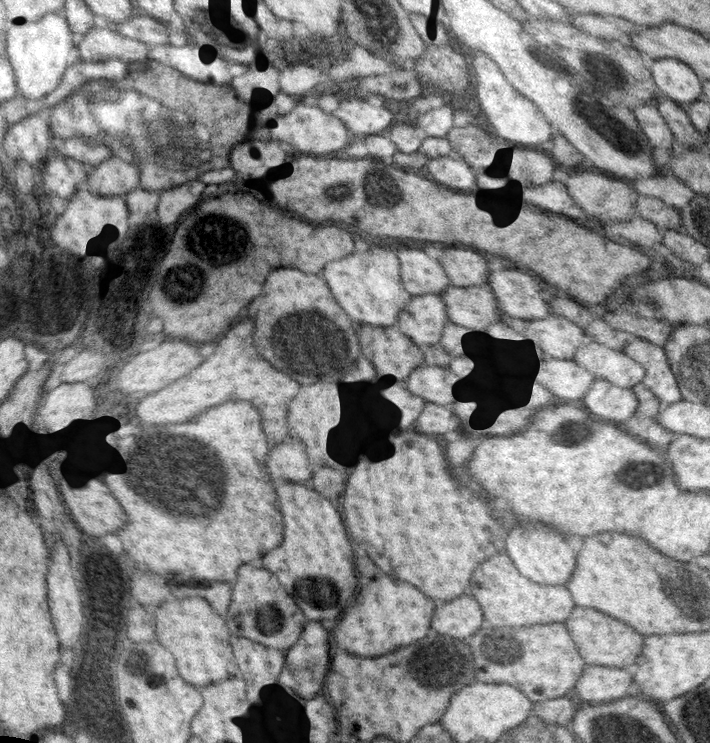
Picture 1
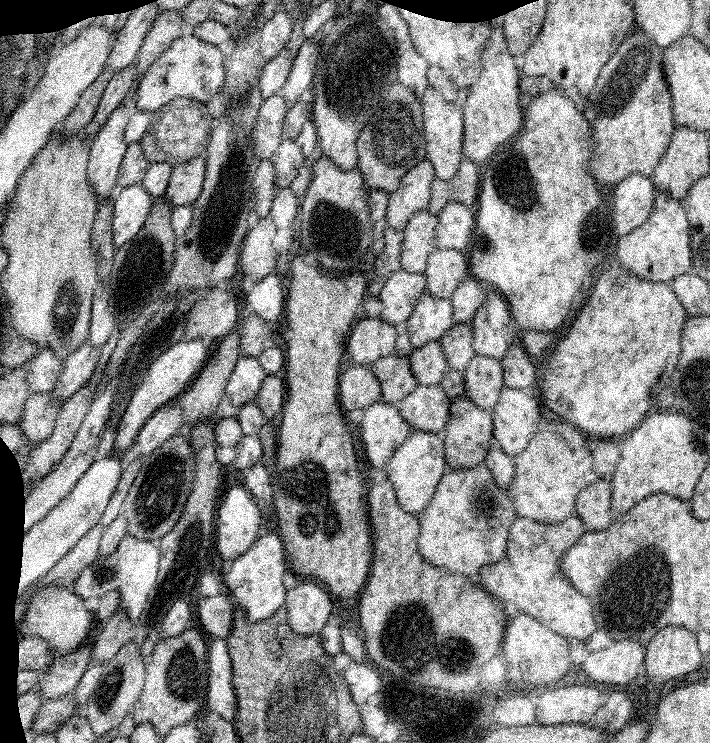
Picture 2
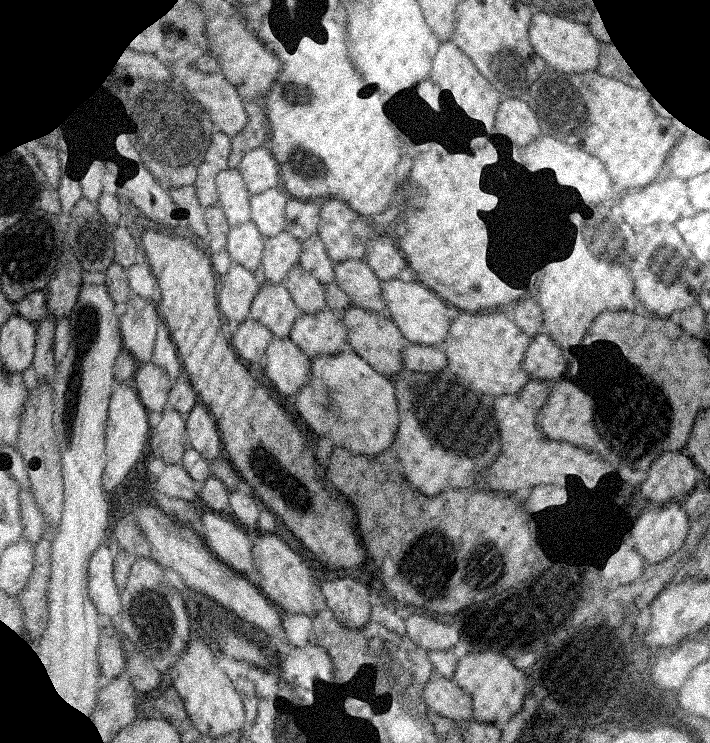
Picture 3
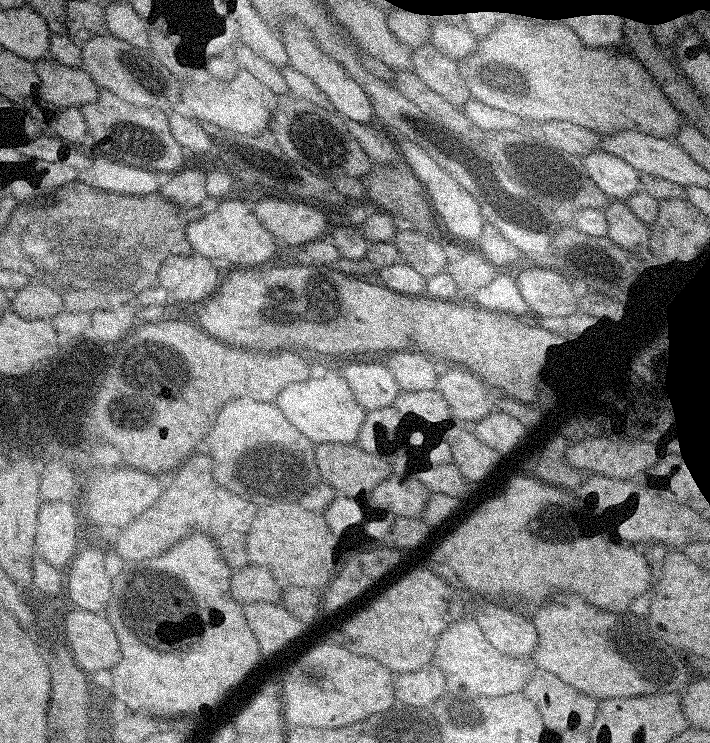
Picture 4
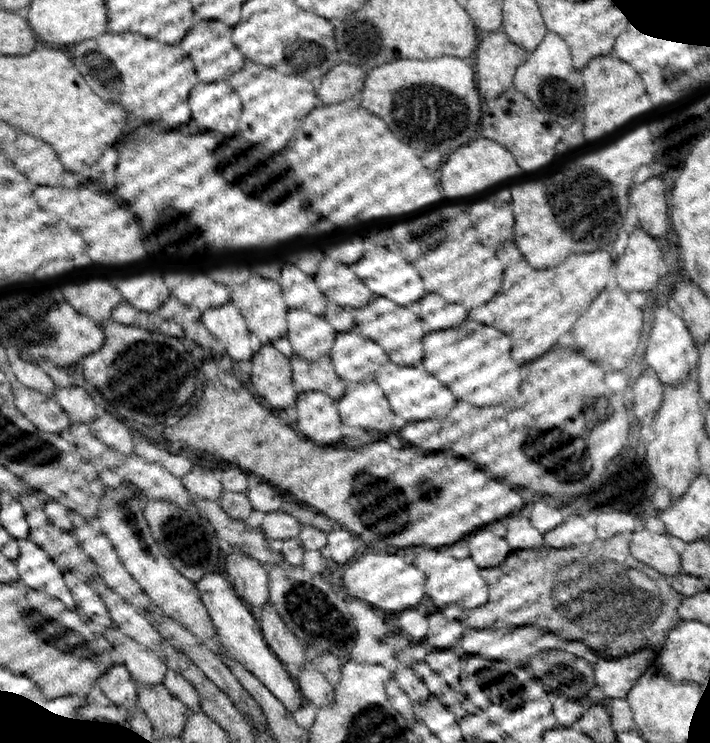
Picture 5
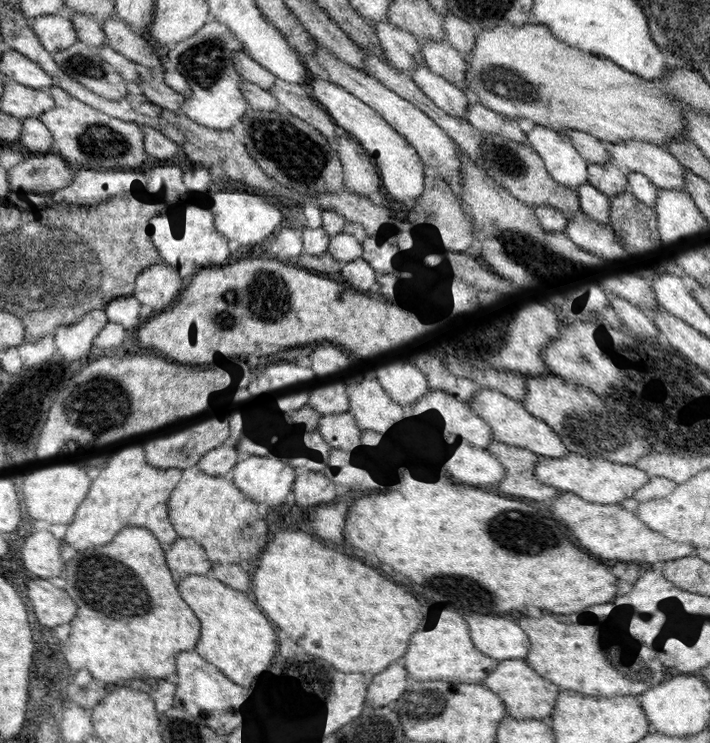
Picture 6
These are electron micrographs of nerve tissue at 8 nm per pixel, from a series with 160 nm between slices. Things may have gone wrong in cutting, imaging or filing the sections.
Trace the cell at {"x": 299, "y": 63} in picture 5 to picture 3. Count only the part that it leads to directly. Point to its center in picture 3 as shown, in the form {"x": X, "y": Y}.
{"x": 492, "y": 30}

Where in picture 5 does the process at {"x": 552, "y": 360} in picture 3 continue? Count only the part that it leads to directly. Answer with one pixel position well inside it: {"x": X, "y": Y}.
{"x": 493, "y": 221}

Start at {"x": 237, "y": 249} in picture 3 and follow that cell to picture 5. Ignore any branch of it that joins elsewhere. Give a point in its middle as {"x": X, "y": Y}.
{"x": 226, "y": 323}

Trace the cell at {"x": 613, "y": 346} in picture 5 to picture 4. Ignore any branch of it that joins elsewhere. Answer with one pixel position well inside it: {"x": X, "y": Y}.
{"x": 122, "y": 498}

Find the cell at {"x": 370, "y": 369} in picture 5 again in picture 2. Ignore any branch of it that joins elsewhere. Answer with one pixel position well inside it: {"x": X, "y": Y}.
{"x": 427, "y": 407}

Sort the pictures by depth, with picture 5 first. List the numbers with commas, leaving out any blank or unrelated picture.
5, 6, 2, 4, 1, 3

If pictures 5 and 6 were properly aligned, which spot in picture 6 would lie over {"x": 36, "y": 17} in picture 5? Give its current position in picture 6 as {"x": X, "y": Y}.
{"x": 696, "y": 703}

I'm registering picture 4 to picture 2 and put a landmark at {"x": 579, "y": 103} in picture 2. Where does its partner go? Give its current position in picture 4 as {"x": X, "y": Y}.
{"x": 620, "y": 609}

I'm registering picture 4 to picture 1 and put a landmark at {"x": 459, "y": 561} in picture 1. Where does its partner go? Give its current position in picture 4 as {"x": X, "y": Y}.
{"x": 424, "y": 627}

